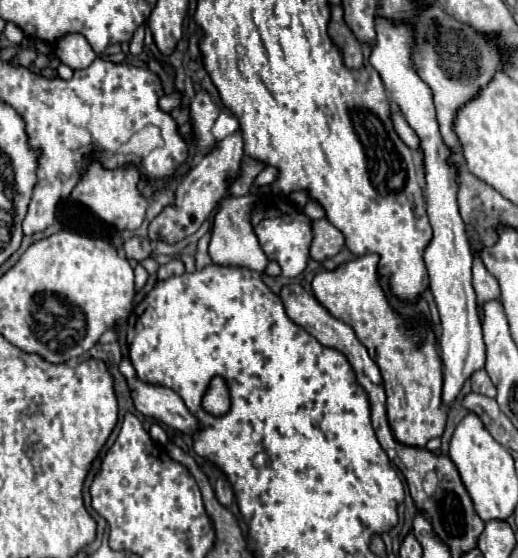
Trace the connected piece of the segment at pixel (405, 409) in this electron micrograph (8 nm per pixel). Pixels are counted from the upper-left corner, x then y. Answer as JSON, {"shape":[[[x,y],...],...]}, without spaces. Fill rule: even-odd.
{"shape":[[[362,255],[354,261],[338,267],[336,271],[322,271],[314,277],[312,289],[316,299],[340,321],[350,325],[356,333],[356,337],[362,341],[362,345],[368,349],[370,357],[378,365],[384,387],[386,387],[386,415],[388,425],[392,429],[392,435],[398,443],[406,447],[426,447],[426,443],[434,437],[442,437],[446,429],[446,409],[442,407],[442,363],[440,355],[436,351],[434,333],[428,327],[414,327],[402,321],[392,307],[388,305],[386,293],[380,287],[378,277],[378,255]]]}

